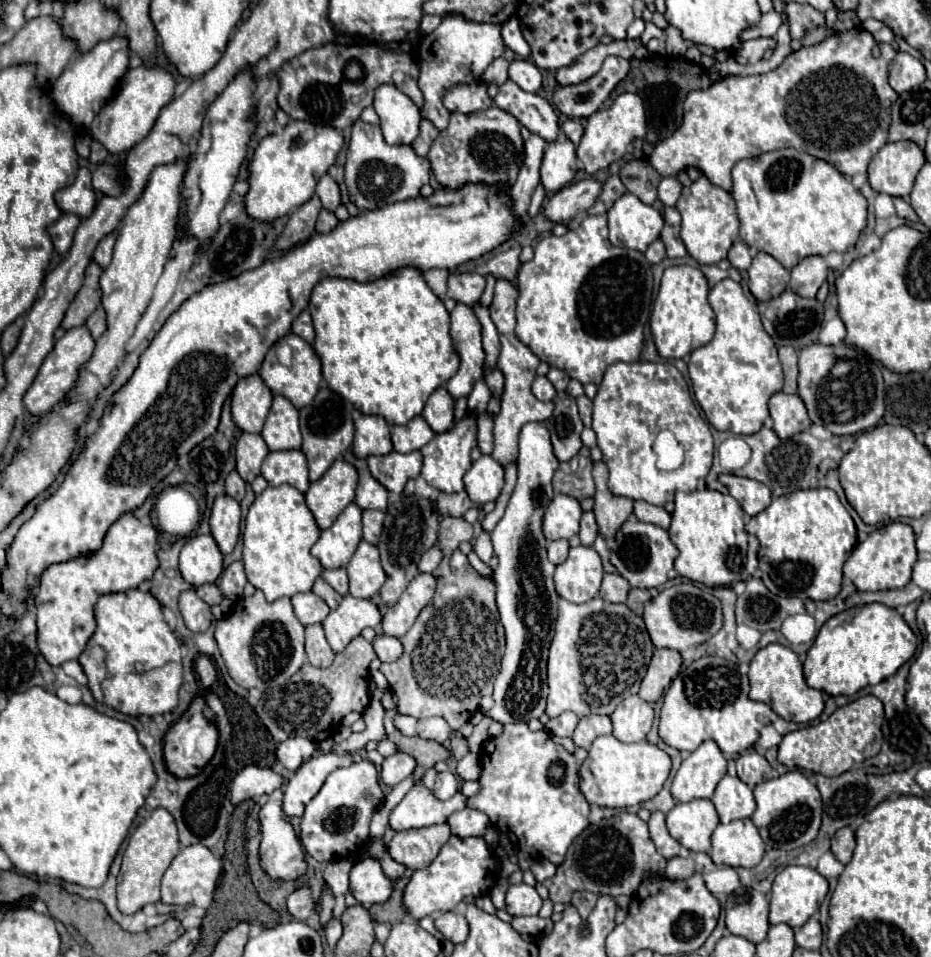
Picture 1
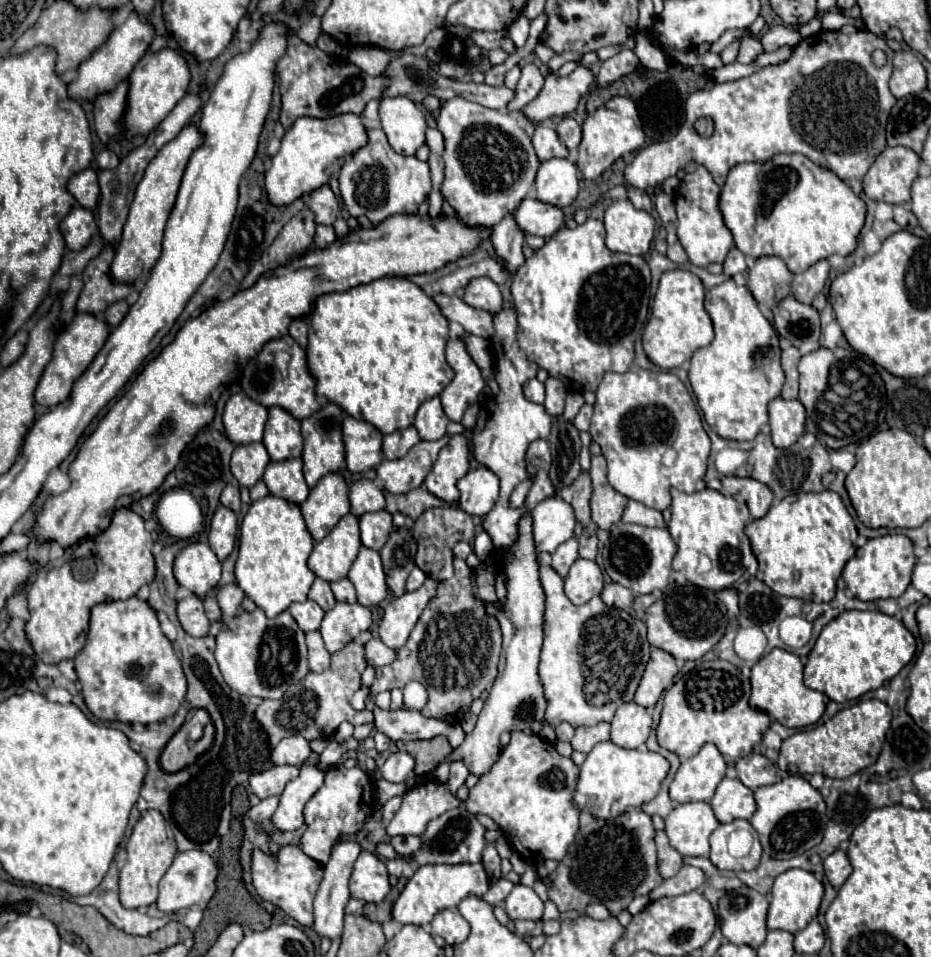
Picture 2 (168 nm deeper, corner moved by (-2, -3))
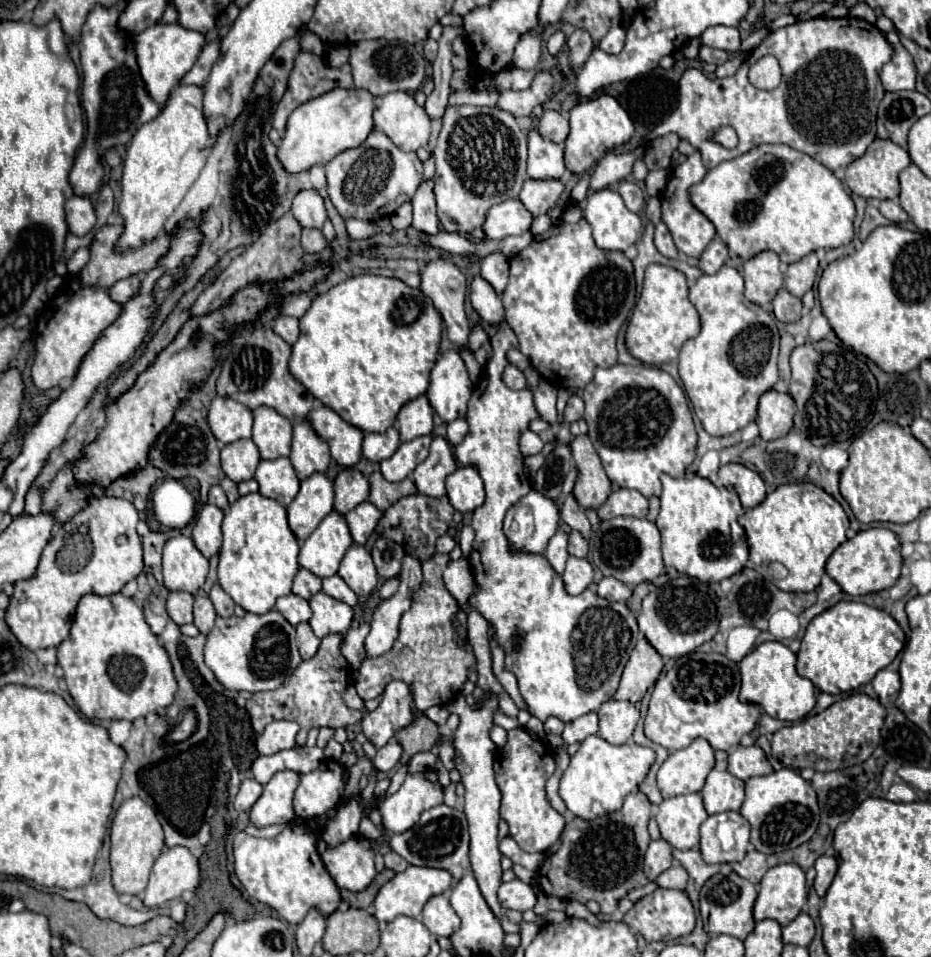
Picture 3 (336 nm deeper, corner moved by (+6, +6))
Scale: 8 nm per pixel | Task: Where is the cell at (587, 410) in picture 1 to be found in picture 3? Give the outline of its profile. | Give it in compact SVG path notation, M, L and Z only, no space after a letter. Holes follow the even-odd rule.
M570 396L564 410L566 424L572 424L574 420L580 420L582 416L584 416L584 400L580 396Z

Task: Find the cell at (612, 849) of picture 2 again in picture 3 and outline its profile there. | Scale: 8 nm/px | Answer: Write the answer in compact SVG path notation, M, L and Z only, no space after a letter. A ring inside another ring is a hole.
M632 792L626 796L624 806L606 816L598 816L594 820L584 820L584 818L572 818L562 834L562 844L560 850L550 854L546 862L540 866L536 872L536 880L542 886L542 890L548 896L556 896L560 900L576 900L586 904L588 900L596 900L600 904L602 914L612 914L618 908L618 900L626 896L628 890L646 886L650 880L642 872L642 862L644 862L644 852L650 844L650 834L648 834L648 818L652 814L652 804L642 792Z

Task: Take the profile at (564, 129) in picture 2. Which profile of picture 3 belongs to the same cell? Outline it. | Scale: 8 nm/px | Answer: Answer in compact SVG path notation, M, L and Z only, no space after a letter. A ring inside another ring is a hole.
M544 110L540 122L538 122L538 132L556 142L556 144L564 144L564 140L568 138L570 134L570 124L568 124L568 118L556 110Z

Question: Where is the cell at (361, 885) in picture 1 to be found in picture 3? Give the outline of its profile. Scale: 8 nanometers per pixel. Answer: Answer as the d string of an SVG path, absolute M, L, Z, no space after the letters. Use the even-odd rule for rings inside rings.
M360 834L322 854L324 866L340 890L362 892L376 876L374 848Z

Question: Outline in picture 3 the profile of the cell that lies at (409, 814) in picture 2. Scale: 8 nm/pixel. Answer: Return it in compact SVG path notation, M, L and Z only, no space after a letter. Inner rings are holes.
M418 772L406 774L400 790L386 796L378 810L382 814L382 826L392 834L400 834L418 822L422 810L438 804L442 804L442 786L436 772Z

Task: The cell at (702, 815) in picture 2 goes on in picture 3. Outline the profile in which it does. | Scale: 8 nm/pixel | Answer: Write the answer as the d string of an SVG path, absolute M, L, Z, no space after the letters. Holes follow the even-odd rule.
M700 794L666 798L658 806L656 822L660 836L678 850L690 850L700 844L700 826L708 818Z

